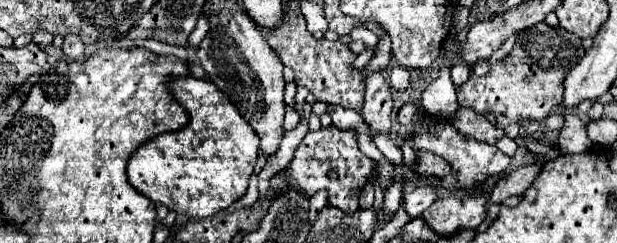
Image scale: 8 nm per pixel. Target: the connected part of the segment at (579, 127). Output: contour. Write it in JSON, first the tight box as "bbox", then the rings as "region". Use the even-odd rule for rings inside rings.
{"bbox":[557,112,592,154],"region":[[[566,112],[564,116],[564,128],[559,131],[557,145],[562,154],[580,154],[592,148],[592,142],[586,136],[584,122],[574,114]]]}

